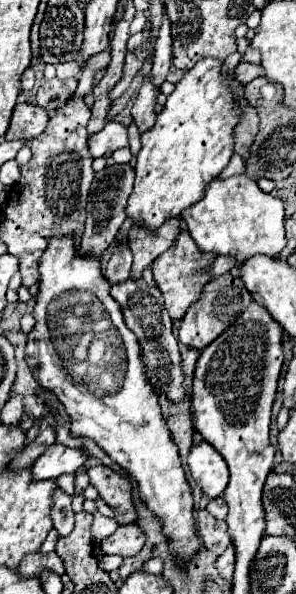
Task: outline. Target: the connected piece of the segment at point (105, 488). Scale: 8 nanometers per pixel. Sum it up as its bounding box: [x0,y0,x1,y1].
[88,465,138,525]

